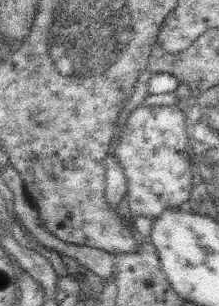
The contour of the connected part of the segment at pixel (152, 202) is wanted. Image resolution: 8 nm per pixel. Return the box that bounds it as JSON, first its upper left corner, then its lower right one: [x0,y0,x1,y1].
[114,102,193,220]

